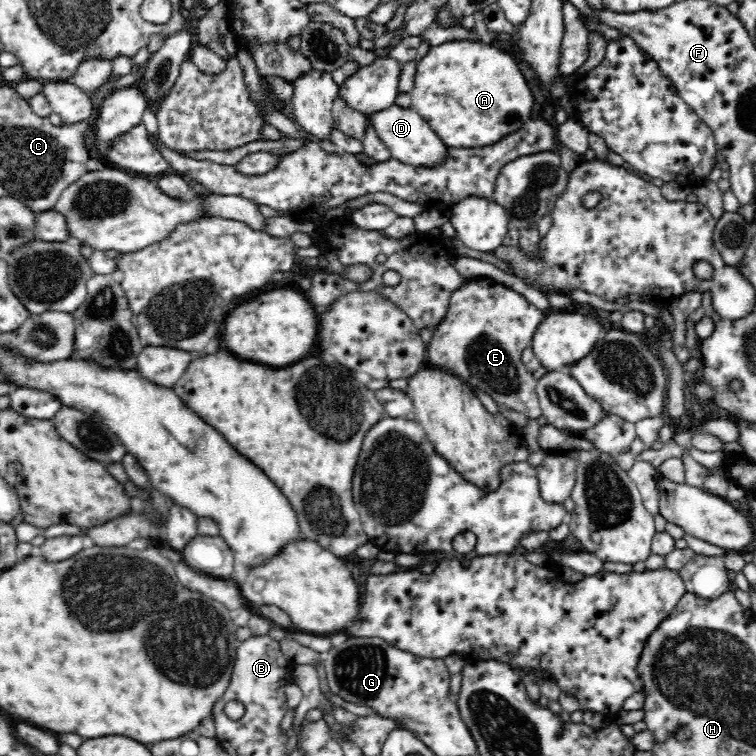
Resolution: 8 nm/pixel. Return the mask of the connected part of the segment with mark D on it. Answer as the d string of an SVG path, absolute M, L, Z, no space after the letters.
M394 104L390 108L372 112L368 116L368 125L374 128L376 135L390 149L391 158L422 167L441 165L441 162L445 159L447 146L430 130L430 126L411 106L403 108Z

